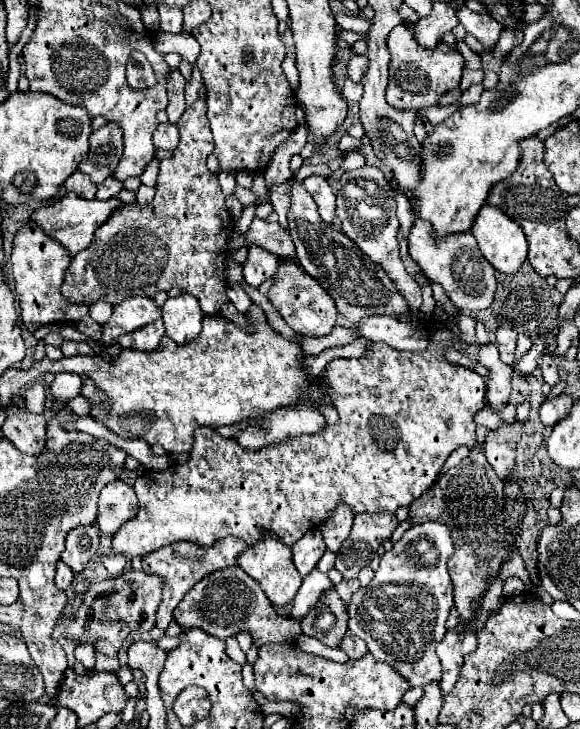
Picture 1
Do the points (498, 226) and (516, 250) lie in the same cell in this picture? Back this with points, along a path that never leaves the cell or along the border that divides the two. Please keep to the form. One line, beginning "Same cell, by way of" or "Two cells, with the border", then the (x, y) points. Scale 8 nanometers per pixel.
Same cell, by way of (503, 240)

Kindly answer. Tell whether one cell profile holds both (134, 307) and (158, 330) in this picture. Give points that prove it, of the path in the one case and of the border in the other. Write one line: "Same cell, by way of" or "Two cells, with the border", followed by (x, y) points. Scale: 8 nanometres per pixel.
Two cells, with the border (115, 343), (119, 336), (134, 332), (139, 330), (139, 328), (143, 328), (143, 326), (147, 326), (147, 324), (152, 324), (162, 319)

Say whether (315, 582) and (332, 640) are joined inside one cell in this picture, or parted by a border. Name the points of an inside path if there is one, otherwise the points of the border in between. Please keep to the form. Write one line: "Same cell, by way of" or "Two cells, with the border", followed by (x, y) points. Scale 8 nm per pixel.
Two cells, with the border (300, 622), (305, 617), (305, 614), (319, 602), (321, 597), (333, 588)

